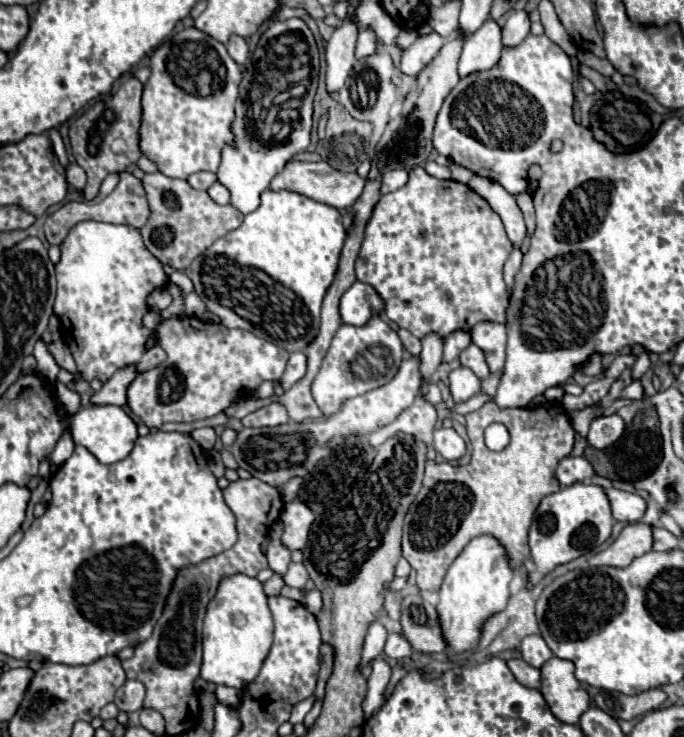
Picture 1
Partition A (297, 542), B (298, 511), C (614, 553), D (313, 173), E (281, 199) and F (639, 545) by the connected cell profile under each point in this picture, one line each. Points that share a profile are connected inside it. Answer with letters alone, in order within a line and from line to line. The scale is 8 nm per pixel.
A B
C F
D
E

